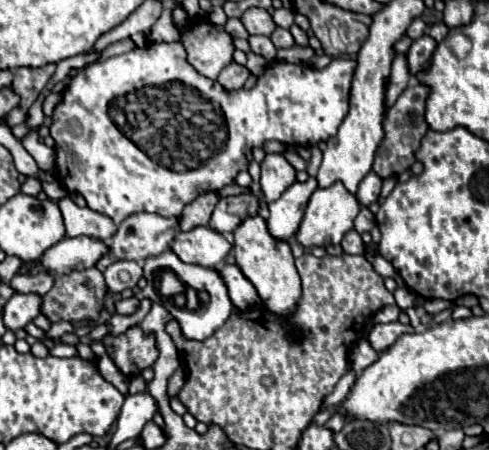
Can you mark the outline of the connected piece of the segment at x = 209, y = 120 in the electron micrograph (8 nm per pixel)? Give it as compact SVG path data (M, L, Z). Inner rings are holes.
M151 42L149 46L145 48L133 48L131 52L125 52L125 54L119 54L119 56L113 56L105 62L95 62L95 64L89 64L83 72L79 72L73 82L67 86L65 94L63 94L63 100L61 100L61 108L57 106L57 110L63 110L65 112L53 112L53 124L51 124L51 136L55 140L55 154L57 154L57 174L59 174L59 180L65 184L65 188L69 192L77 192L81 194L85 200L87 200L87 206L95 212L101 212L105 216L109 216L115 224L119 224L121 220L125 220L127 216L131 214L137 214L137 212L153 212L153 214L159 214L159 216L165 216L165 218L171 218L171 216L179 216L183 206L187 206L187 202L193 202L199 194L207 194L207 192L215 192L227 184L231 184L235 180L235 176L241 172L241 170L247 170L251 160L253 160L253 148L263 148L265 142L269 140L279 140L283 144L289 144L289 146L311 146L311 144L317 144L317 142L325 142L329 140L331 136L337 134L337 128L339 124L343 122L343 118L347 116L349 112L349 90L351 90L351 80L353 80L353 72L355 72L355 60L351 58L333 58L325 68L317 70L317 68L311 68L307 64L289 64L289 62L283 62L283 60L275 60L271 64L267 64L267 70L261 74L261 80L257 80L257 84L251 88L251 90L233 90L233 92L227 92L223 90L223 86L219 86L219 82L215 80L209 80L209 78L203 78L189 62L187 62L187 54L185 54L185 48L179 44L179 42ZM123 134L141 150L149 156L149 160L139 160L137 158L123 158Z

